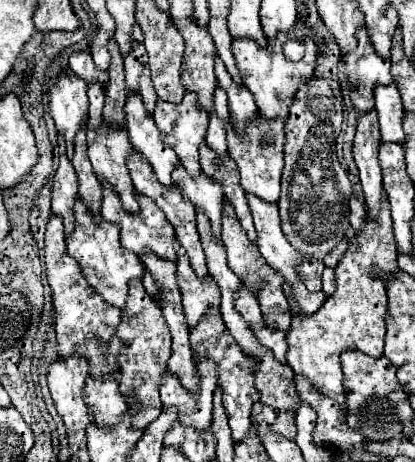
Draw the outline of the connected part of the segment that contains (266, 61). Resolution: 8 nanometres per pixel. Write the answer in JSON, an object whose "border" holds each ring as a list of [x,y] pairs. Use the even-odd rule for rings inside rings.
{"border":[[[298,18],[296,24],[294,24],[294,30],[278,34],[278,38],[274,40],[274,46],[268,44],[268,46],[262,48],[262,46],[258,46],[256,42],[246,42],[246,38],[242,38],[242,42],[232,42],[232,54],[234,54],[236,66],[238,66],[238,70],[240,70],[242,82],[244,82],[244,86],[252,92],[260,114],[266,116],[266,118],[286,118],[286,116],[288,116],[288,108],[290,108],[290,104],[294,102],[294,96],[296,96],[296,92],[298,92],[298,86],[304,82],[306,76],[312,76],[312,74],[314,74],[318,48],[314,46],[314,34],[312,34],[310,28],[306,26],[306,22]],[[288,38],[298,38],[298,40],[304,42],[306,54],[302,56],[302,60],[290,62],[290,60],[284,58],[284,54],[282,54],[282,44],[284,44]]]}

